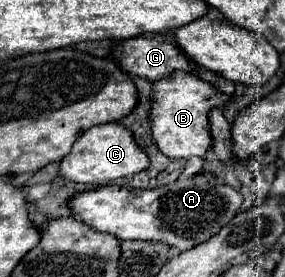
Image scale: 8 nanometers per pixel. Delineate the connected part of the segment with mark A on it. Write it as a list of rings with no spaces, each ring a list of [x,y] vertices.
[[[204,171],[186,179],[178,179],[166,187],[156,189],[126,189],[120,185],[98,187],[74,199],[78,219],[96,231],[112,233],[118,239],[134,239],[148,243],[164,243],[178,251],[188,251],[212,235],[216,235],[228,221],[234,219],[242,205],[242,195]]]

